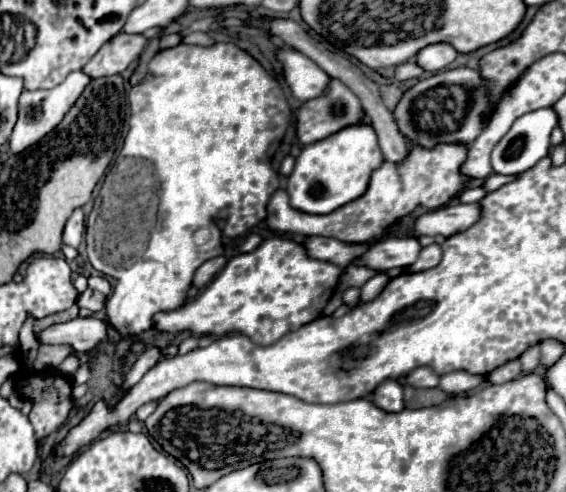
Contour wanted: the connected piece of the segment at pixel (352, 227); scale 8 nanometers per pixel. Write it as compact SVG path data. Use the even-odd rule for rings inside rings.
M452 142L452 144L436 144L434 148L422 148L418 144L412 144L406 158L396 164L394 172L390 172L390 162L384 160L370 174L368 188L360 198L324 216L298 212L288 204L288 194L282 188L278 188L268 200L266 224L276 232L292 232L300 236L332 236L348 244L370 242L376 236L380 236L386 226L410 214L416 206L438 210L446 206L456 194L460 194L470 182L470 176L462 174L462 164L466 162L466 158L468 158L468 144Z

